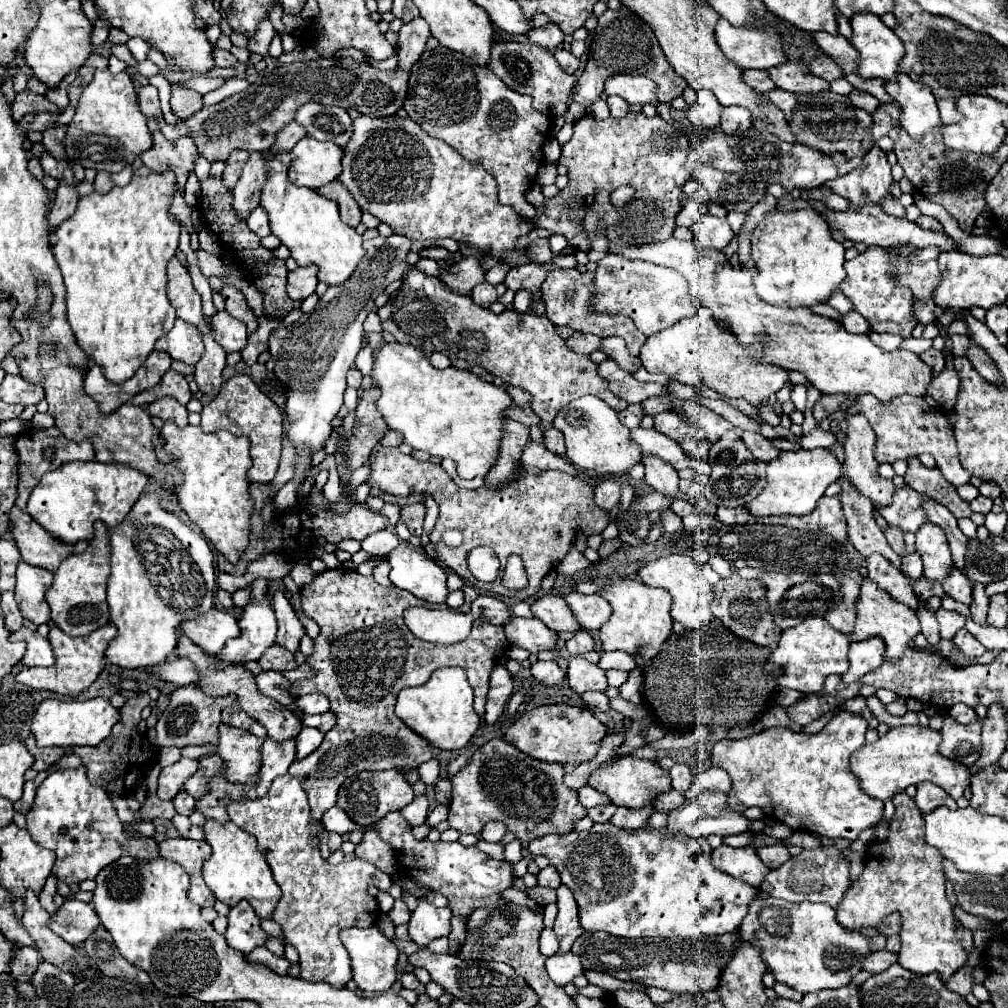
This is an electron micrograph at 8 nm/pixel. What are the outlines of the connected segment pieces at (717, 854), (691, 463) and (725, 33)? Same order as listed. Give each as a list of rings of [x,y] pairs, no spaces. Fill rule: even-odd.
[[[720,845],[712,851],[712,863],[716,869],[752,885],[760,887],[764,877],[768,875],[768,867],[760,861],[756,851],[752,847],[728,847]]]
[[[636,427],[636,429],[632,429],[632,439],[642,447],[642,453],[644,455],[658,455],[660,459],[668,461],[676,471],[690,467],[695,472],[702,471],[708,475],[711,472],[711,467],[708,462],[690,459],[684,453],[684,449],[674,439],[658,433],[656,429]]]
[[[720,19],[716,41],[724,55],[742,69],[770,69],[788,61],[776,31],[736,29]]]

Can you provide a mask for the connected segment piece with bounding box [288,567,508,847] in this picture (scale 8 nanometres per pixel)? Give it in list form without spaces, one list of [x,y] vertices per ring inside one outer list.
[[[346,567],[328,569],[320,575],[316,575],[316,579],[310,585],[304,585],[300,589],[302,613],[306,617],[314,619],[320,625],[322,631],[320,631],[320,637],[314,641],[316,653],[312,657],[308,657],[308,665],[312,665],[316,669],[316,677],[292,683],[290,691],[294,695],[306,695],[306,693],[314,693],[314,691],[324,693],[330,699],[330,705],[332,705],[330,711],[338,719],[336,727],[326,733],[324,743],[312,755],[308,755],[304,759],[296,759],[292,763],[292,767],[288,769],[288,773],[300,781],[302,789],[308,795],[310,835],[312,835],[314,847],[320,847],[320,833],[324,829],[322,815],[324,815],[324,811],[328,811],[330,807],[336,805],[338,789],[344,783],[344,779],[348,779],[350,775],[356,775],[364,769],[370,769],[370,771],[398,769],[398,771],[402,771],[406,767],[412,769],[412,767],[418,767],[424,761],[432,759],[428,741],[422,739],[412,729],[408,729],[394,713],[396,697],[404,687],[424,685],[430,679],[432,671],[436,671],[438,667],[446,667],[446,665],[462,667],[462,669],[468,671],[468,681],[470,681],[470,685],[474,689],[474,695],[476,695],[474,709],[480,717],[480,723],[486,725],[484,705],[486,705],[490,673],[492,673],[494,665],[498,663],[500,655],[508,647],[508,641],[504,637],[504,627],[496,627],[496,625],[488,623],[486,619],[476,619],[474,625],[472,625],[472,633],[460,643],[454,643],[454,645],[426,643],[426,641],[416,639],[412,635],[412,631],[404,625],[402,613],[404,613],[406,607],[412,607],[412,605],[420,607],[420,599],[412,597],[408,591],[402,591],[398,587],[382,587],[374,581],[374,577],[364,577],[358,571],[346,569]]]

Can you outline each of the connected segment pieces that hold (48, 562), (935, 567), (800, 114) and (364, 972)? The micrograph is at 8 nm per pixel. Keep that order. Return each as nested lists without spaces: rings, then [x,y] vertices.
[[[12,507],[10,521],[14,523],[12,537],[26,563],[44,567],[54,573],[58,565],[74,553],[74,545],[66,545],[58,539],[52,539],[50,533],[46,533],[28,513],[20,511],[18,507]]]
[[[934,523],[920,527],[916,531],[916,551],[920,551],[924,561],[924,577],[930,583],[944,583],[954,567],[944,531]]]
[[[774,89],[768,93],[768,99],[784,111],[798,143],[820,149],[830,155],[836,167],[840,167],[840,175],[854,171],[864,159],[864,155],[874,147],[874,139],[870,133],[872,117],[854,107],[846,95],[838,95],[832,91],[814,95],[794,95],[782,89]]]
[[[370,925],[366,929],[360,929],[360,927],[344,929],[344,931],[340,931],[340,939],[350,953],[352,973],[354,973],[354,981],[356,981],[358,989],[362,989],[366,993],[384,993],[394,985],[396,975],[398,975],[396,973],[398,949],[388,937],[382,935],[378,925]]]

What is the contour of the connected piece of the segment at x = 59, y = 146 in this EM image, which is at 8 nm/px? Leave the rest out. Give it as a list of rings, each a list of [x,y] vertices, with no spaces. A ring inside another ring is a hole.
[[[66,125],[62,127],[50,127],[48,131],[44,131],[44,147],[48,153],[52,153],[52,157],[56,159],[66,159],[66,151],[64,151],[64,133],[66,133]]]

